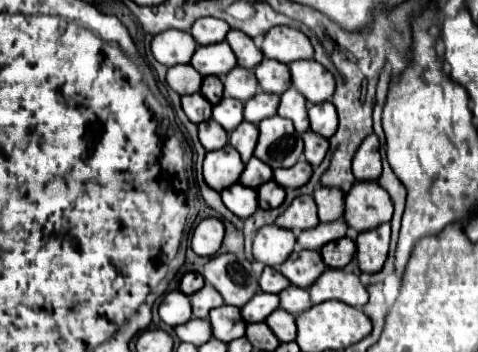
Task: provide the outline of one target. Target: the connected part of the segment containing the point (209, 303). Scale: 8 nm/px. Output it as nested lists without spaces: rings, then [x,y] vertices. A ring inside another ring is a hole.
[[[204,285],[200,291],[192,293],[190,303],[192,303],[192,315],[200,319],[208,319],[210,309],[224,305],[224,301],[220,299],[220,293],[212,285]]]

